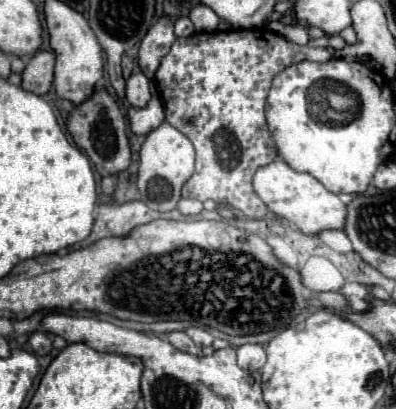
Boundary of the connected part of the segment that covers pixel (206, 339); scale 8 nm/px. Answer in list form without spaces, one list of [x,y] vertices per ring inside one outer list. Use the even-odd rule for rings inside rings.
[[[188,327],[186,329],[186,335],[190,337],[190,339],[194,339],[194,343],[196,345],[200,345],[200,347],[206,347],[206,345],[212,345],[212,341],[214,341],[214,337],[204,329],[204,327]]]

